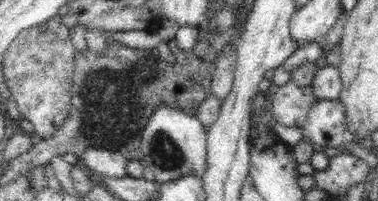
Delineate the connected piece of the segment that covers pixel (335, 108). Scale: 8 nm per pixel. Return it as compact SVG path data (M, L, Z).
M339 99L316 101L308 112L305 132L316 148L340 146L348 138L344 105Z

